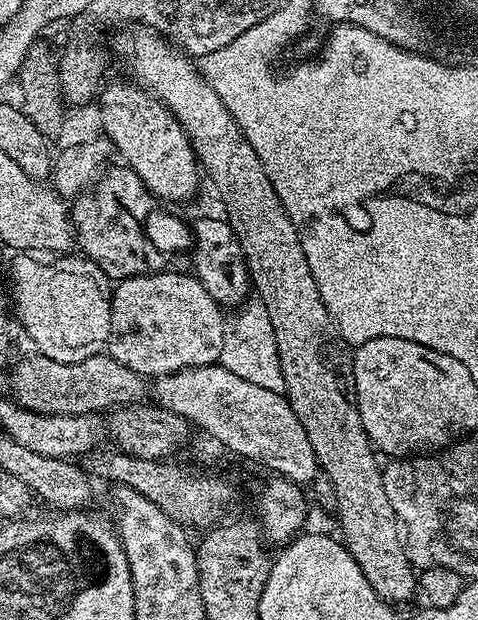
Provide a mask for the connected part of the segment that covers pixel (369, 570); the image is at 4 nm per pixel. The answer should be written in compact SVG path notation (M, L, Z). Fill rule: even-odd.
M131 24L115 34L118 35L114 38L114 50L118 53L123 68L131 74L127 75L147 93L153 94L182 125L190 147L194 149L194 157L198 159L205 177L206 174L210 177L210 182L226 209L224 217L240 244L240 252L250 274L251 287L256 294L258 290L257 301L267 310L268 318L272 322L286 399L290 402L292 412L296 412L296 420L300 420L300 424L304 424L304 432L308 432L308 444L312 444L312 452L316 452L321 473L328 475L332 480L332 488L336 488L336 521L342 529L341 541L356 560L356 564L360 564L360 572L364 572L364 580L372 584L376 596L391 604L409 603L414 596L416 567L410 563L410 557L406 554L403 531L392 504L388 504L388 492L384 492L379 455L371 446L370 438L364 432L364 424L360 420L351 351L339 336L338 329L330 319L328 308L324 308L324 300L320 300L316 279L312 277L312 268L308 268L308 256L304 256L296 223L288 216L284 204L280 204L280 196L276 196L272 180L268 180L268 172L264 172L264 164L260 164L260 156L252 152L252 144L248 144L244 132L240 132L236 120L232 120L228 108L224 108L224 102L202 79L201 69L182 51L175 50L169 42L145 26Z

